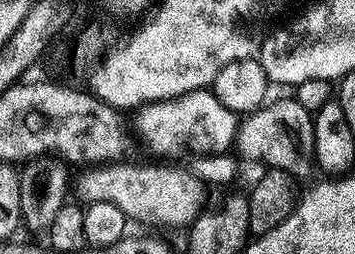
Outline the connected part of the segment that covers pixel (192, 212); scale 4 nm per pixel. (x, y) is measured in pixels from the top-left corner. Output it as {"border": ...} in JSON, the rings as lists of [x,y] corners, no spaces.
{"border":[[[126,160],[119,164],[104,164],[100,167],[85,169],[78,178],[78,194],[83,203],[111,202],[126,214],[127,219],[151,218],[154,222],[164,222],[168,226],[189,227],[190,223],[202,213],[202,190],[204,183],[191,174],[189,169],[180,170],[176,166],[132,166]]]}

